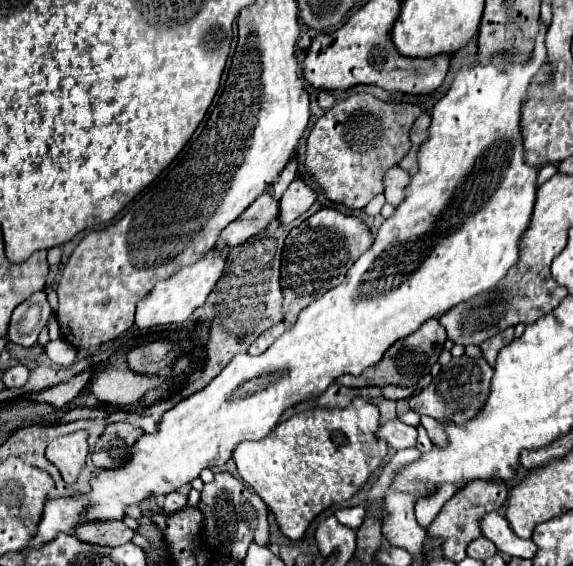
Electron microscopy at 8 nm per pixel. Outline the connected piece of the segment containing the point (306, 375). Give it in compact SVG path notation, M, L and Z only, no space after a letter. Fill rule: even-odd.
M542 23L528 63L512 63L508 55L498 55L488 65L474 61L458 71L448 93L434 105L428 141L420 145L418 151L420 171L412 175L406 199L396 207L394 217L382 223L374 245L348 269L346 279L308 305L298 315L294 327L278 337L264 353L236 355L210 385L166 411L156 433L144 433L132 445L124 465L110 471L100 469L100 473L90 479L90 491L86 495L48 499L26 549L38 549L54 541L60 533L76 535L74 529L82 521L122 521L128 505L140 505L148 497L178 491L182 485L200 477L202 469L224 465L238 443L268 437L286 409L322 395L344 373L360 375L366 367L376 365L398 339L414 333L424 321L444 315L454 305L474 297L474 293L494 289L518 261L518 241L530 223L536 199L538 169L524 163L520 105L534 73L538 73L546 61L546 29L548 27ZM498 65L506 65L506 71Z

